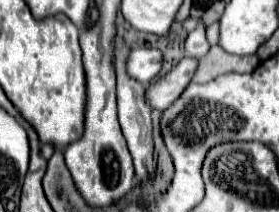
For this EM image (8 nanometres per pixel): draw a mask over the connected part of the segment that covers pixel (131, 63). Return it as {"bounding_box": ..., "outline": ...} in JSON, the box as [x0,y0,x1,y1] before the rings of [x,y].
{"bounding_box":[125,49,163,85],"outline":[[[133,49],[127,55],[125,71],[135,81],[149,85],[159,75],[161,61],[163,61],[163,55],[159,49]]]}

